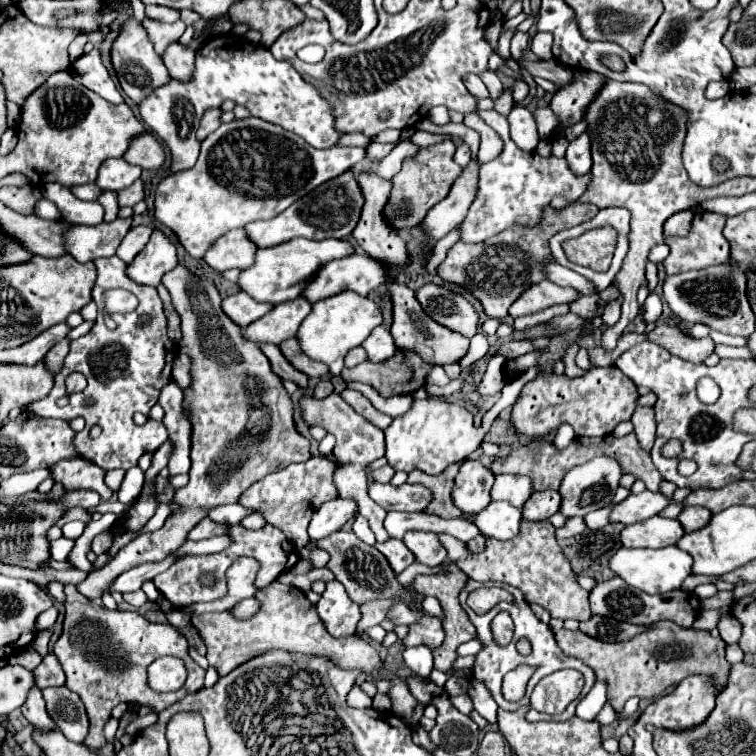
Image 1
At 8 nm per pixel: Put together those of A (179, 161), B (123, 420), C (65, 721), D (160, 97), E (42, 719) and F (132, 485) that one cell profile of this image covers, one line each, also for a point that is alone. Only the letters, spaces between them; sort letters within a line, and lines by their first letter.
A D
B
C
E
F

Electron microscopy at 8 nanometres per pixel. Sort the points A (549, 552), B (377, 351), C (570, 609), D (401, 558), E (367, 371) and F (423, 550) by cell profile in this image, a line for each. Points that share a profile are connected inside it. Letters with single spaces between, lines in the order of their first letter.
A C
B
D
E
F

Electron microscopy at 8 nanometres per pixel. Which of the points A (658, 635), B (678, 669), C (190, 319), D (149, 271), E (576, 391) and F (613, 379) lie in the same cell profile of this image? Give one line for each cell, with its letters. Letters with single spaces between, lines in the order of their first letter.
A B
C
D
E F

